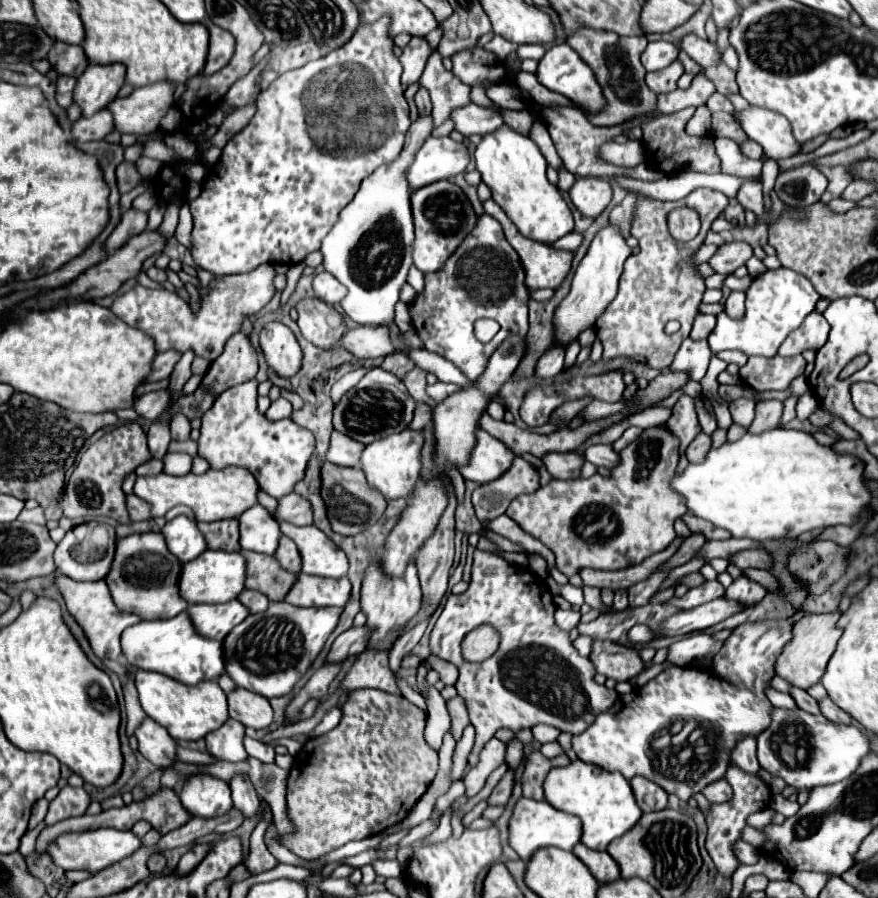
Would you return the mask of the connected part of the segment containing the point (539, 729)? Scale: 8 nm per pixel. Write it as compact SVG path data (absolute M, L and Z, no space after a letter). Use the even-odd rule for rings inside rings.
M536 724L532 726L532 734L540 744L544 744L544 742L554 742L560 736L560 730L548 724Z

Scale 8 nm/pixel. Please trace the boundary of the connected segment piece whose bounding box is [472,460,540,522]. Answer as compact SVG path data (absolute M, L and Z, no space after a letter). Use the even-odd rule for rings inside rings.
M514 460L512 468L494 482L482 484L472 492L474 512L480 522L490 522L504 514L510 500L520 494L532 494L540 488L540 474L526 460Z

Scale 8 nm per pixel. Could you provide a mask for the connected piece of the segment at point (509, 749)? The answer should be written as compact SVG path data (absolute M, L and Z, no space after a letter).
M512 738L510 742L506 742L506 764L510 768L518 768L522 760L524 760L524 744L518 738Z

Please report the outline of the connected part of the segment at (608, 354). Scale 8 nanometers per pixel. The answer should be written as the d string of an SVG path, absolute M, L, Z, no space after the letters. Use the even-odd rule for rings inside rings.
M696 188L686 198L676 202L662 202L642 194L636 194L638 200L634 204L632 228L630 234L638 240L640 252L632 254L624 262L624 272L620 278L618 296L612 300L610 308L596 320L596 336L602 342L602 360L612 360L616 356L646 356L648 366L656 370L664 370L672 364L674 354L680 344L688 338L692 322L698 314L698 306L702 302L702 294L706 290L704 278L698 272L698 264L692 262L692 254L702 246L712 222L726 210L728 196L722 192L714 192L710 188ZM688 206L696 208L702 218L702 232L686 242L678 244L670 240L666 232L666 216L670 208ZM668 320L678 320L680 330L674 334L666 334L664 326Z

